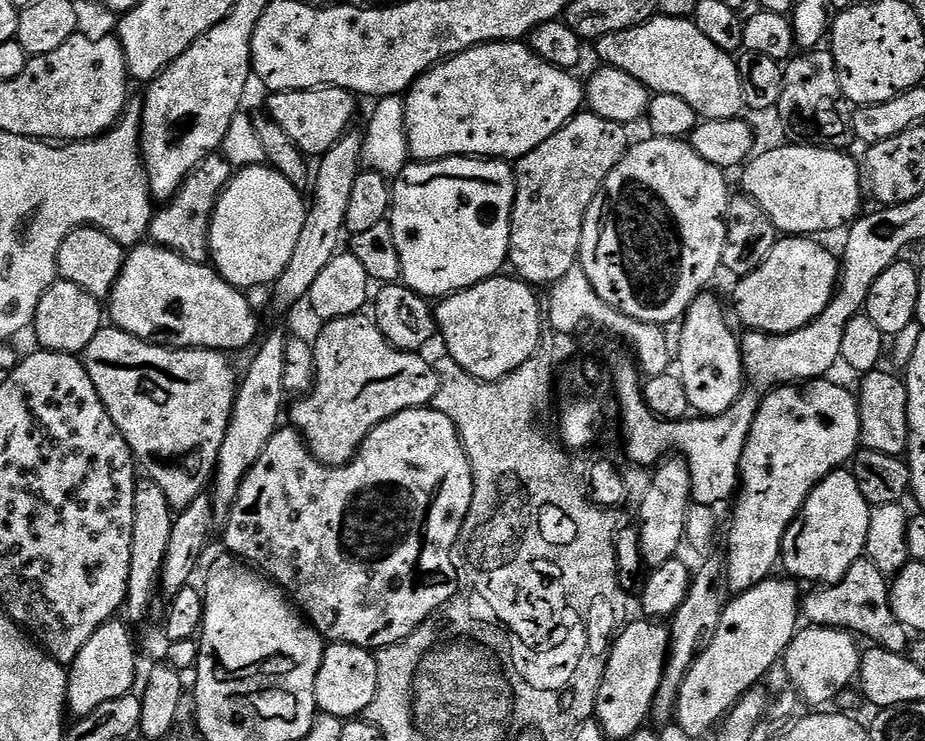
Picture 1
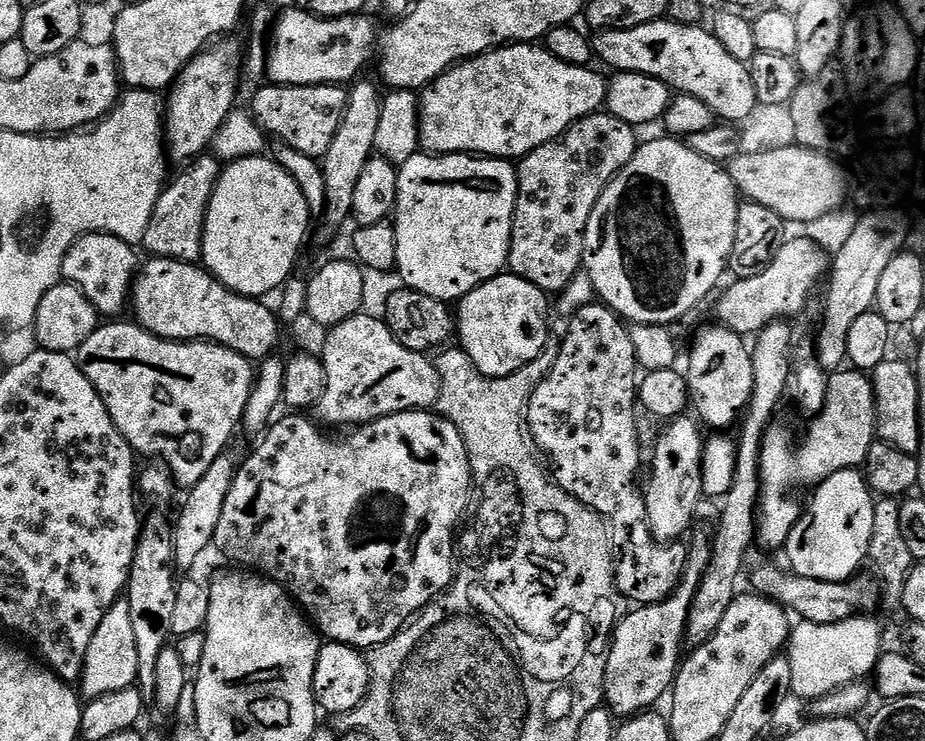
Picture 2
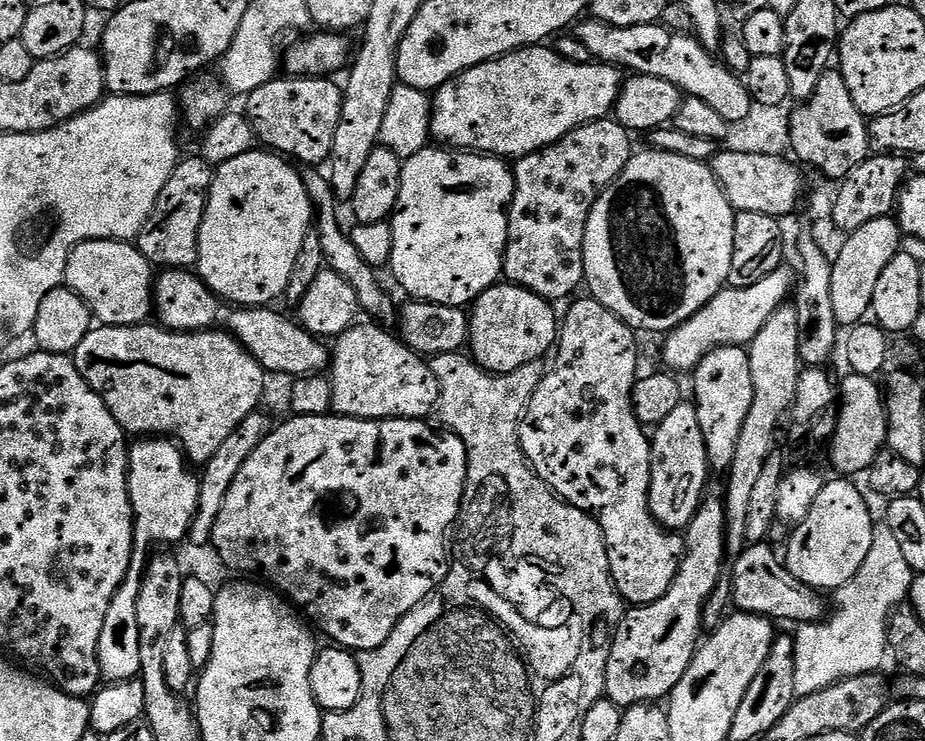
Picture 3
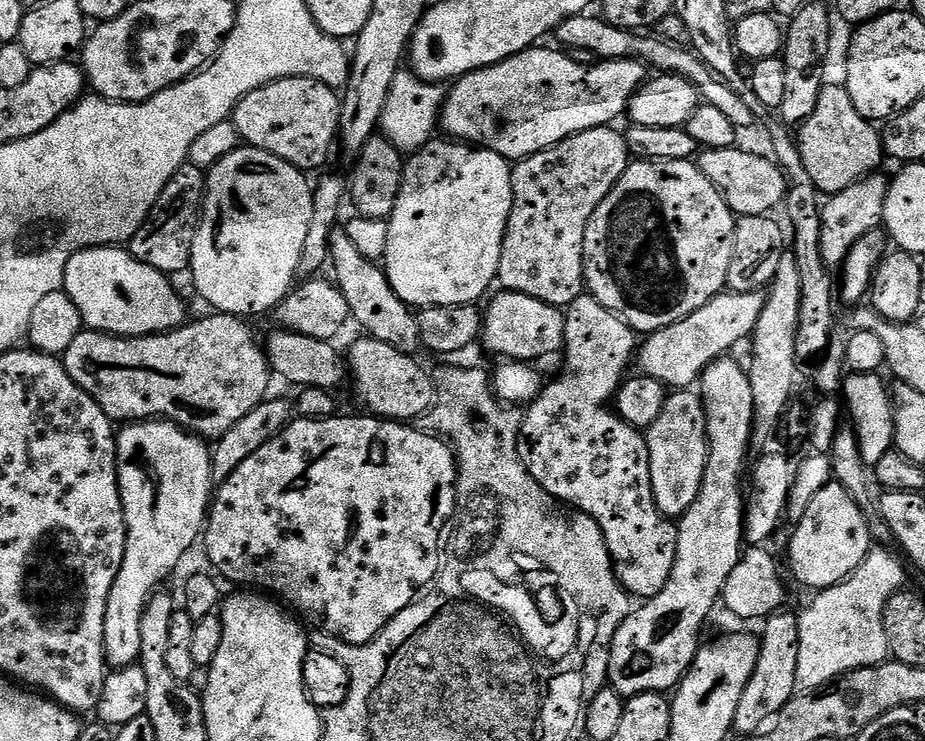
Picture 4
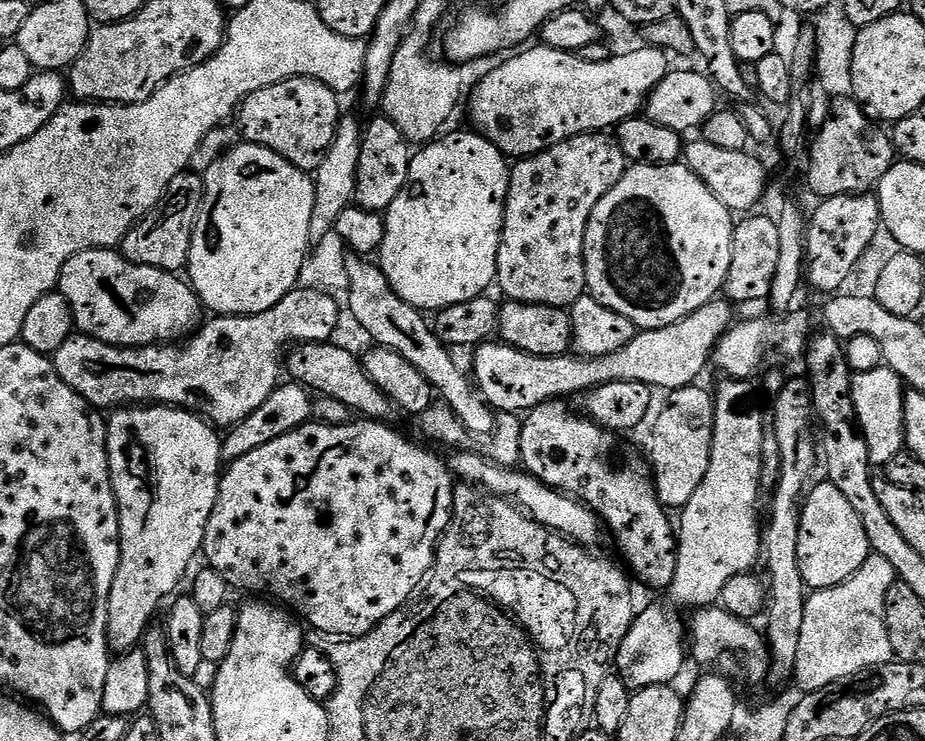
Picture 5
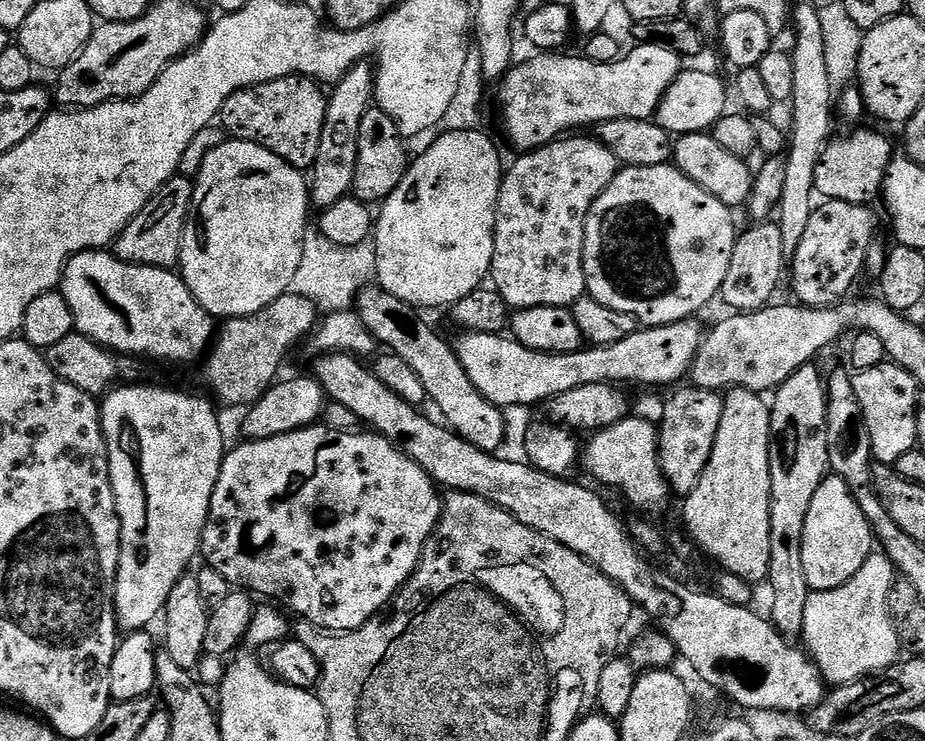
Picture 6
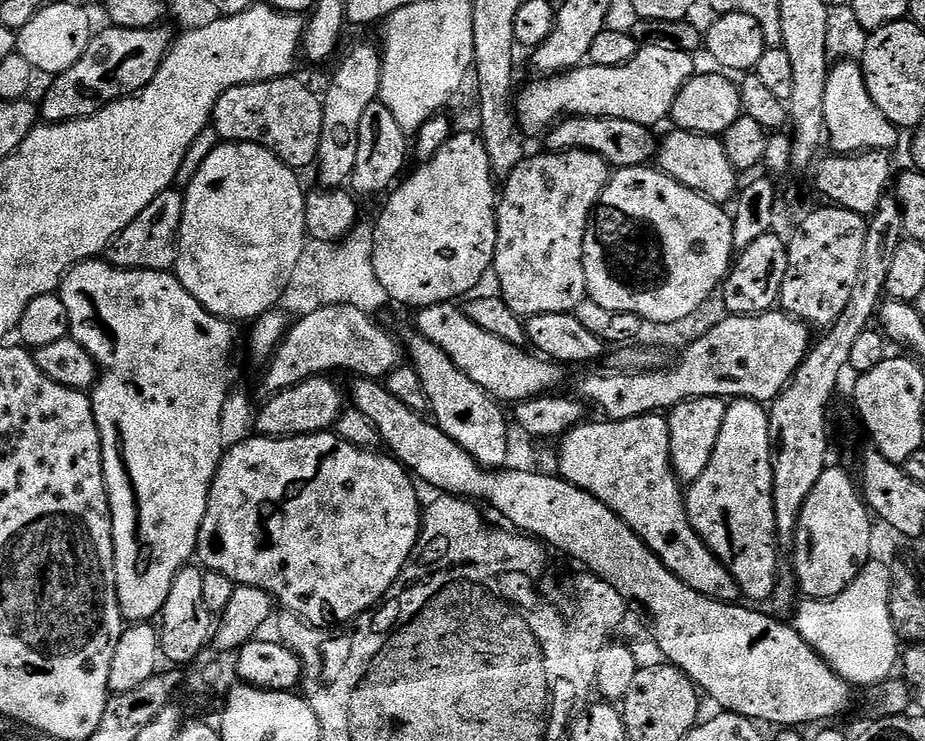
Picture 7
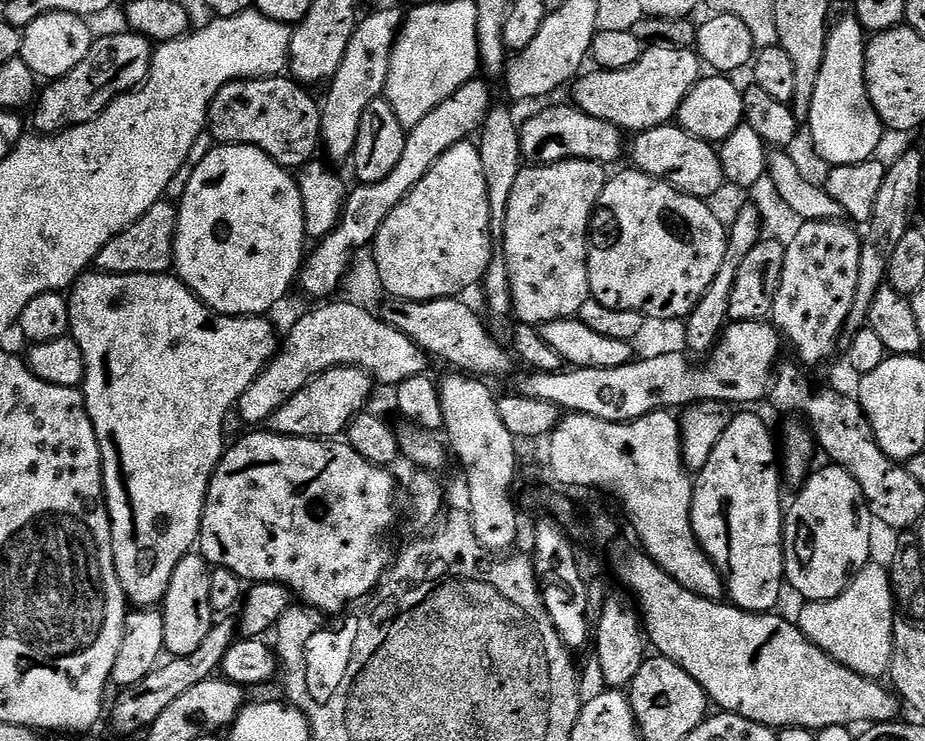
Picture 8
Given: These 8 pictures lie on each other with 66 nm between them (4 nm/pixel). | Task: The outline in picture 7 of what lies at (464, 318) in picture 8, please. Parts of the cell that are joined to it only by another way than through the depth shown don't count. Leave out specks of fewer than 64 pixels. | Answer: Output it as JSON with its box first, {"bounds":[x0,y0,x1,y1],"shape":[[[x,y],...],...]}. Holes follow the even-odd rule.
{"bounds":[415,303,565,402],"shape":[[[455,303],[432,304],[429,308],[419,309],[415,315],[416,331],[422,333],[426,338],[430,338],[430,342],[434,342],[434,346],[442,346],[442,350],[446,350],[446,354],[450,354],[454,366],[458,366],[458,370],[462,370],[462,374],[466,374],[466,378],[478,382],[478,386],[482,386],[482,390],[486,390],[489,396],[497,401],[519,402],[528,400],[532,396],[542,396],[559,389],[556,387],[564,380],[565,365],[557,364],[555,360],[547,359],[527,347],[514,346],[510,342],[498,338],[498,334],[490,334],[490,330],[482,330],[482,326],[474,326],[474,322],[470,322],[470,318],[464,313],[463,307],[457,306]]]}

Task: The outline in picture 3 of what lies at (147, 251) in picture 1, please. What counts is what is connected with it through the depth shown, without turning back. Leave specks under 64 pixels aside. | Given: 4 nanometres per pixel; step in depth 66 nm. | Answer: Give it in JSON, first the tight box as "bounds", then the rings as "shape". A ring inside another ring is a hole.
{"bounds":[154,270,329,378],"shape":[[[164,270],[154,280],[154,312],[157,317],[160,315],[159,323],[163,327],[174,332],[227,330],[268,374],[281,372],[287,378],[299,378],[327,373],[329,345],[305,330],[293,317],[292,321],[274,309],[272,306],[233,306],[215,296],[199,275],[188,270]]]}

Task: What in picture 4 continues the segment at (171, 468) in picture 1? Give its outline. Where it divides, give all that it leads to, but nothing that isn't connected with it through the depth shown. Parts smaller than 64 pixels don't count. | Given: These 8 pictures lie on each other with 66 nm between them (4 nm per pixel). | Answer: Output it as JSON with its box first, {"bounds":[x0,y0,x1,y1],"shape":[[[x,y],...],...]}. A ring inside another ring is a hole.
{"bounds":[62,314,270,442],"shape":[[[223,314],[208,315],[212,316],[206,317],[205,320],[196,320],[193,324],[191,322],[185,323],[179,328],[173,328],[170,332],[158,332],[151,336],[113,336],[106,332],[81,330],[78,338],[74,338],[74,342],[70,342],[70,350],[64,352],[62,357],[64,369],[66,374],[70,374],[70,378],[74,378],[74,382],[78,386],[82,386],[82,390],[86,390],[86,394],[90,394],[95,398],[98,406],[102,406],[102,410],[114,422],[170,420],[173,424],[178,424],[201,438],[207,438],[209,441],[215,442],[219,440],[222,434],[226,434],[226,430],[230,430],[230,426],[234,426],[234,422],[246,418],[246,414],[250,414],[250,410],[254,410],[254,406],[258,406],[269,395],[268,376],[270,377],[270,365],[266,359],[266,352],[261,341],[259,344],[256,341],[255,334],[248,329],[249,321],[247,319]]]}

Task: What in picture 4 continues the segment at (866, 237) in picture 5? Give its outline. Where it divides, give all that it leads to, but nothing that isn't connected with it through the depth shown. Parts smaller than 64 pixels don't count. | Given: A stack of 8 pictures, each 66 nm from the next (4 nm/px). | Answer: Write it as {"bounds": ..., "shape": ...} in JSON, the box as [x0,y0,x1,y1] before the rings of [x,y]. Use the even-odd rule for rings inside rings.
{"bounds":[820,174,889,269],"shape":[[[873,174],[846,186],[846,190],[833,192],[823,201],[821,214],[820,256],[830,267],[839,269],[845,258],[866,238],[866,234],[877,231],[884,223],[883,210],[889,186],[889,177]]]}

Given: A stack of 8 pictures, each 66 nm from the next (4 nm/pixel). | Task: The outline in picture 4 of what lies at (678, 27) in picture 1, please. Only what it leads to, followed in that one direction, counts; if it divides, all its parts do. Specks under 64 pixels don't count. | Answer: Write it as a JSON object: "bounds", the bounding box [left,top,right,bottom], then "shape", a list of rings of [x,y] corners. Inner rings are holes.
{"bounds":[554,14,757,128],"shape":[[[581,14],[574,18],[566,18],[566,22],[559,24],[555,30],[554,40],[557,40],[555,43],[557,45],[565,44],[565,46],[560,46],[568,50],[574,48],[590,50],[601,61],[635,58],[647,65],[649,69],[660,68],[656,70],[664,74],[681,76],[692,83],[695,88],[699,88],[700,98],[703,103],[722,110],[722,114],[726,114],[726,118],[730,118],[730,122],[735,128],[750,127],[757,123],[754,114],[742,102],[738,94],[721,80],[715,72],[712,72],[691,47],[672,44],[655,34],[637,34],[627,28],[614,26],[609,20],[603,19],[599,15],[596,15],[597,17],[592,15]]]}

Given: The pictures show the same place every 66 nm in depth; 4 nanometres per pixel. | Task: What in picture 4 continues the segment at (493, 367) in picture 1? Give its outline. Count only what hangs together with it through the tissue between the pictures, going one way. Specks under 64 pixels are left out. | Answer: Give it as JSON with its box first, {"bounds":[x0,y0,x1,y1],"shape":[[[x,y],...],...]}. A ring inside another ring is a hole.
{"bounds":[482,290,564,362],"shape":[[[507,290],[497,291],[497,296],[493,298],[488,304],[488,309],[485,307],[482,312],[482,344],[484,340],[484,348],[488,352],[493,352],[494,355],[500,356],[496,358],[503,358],[508,362],[540,362],[543,356],[552,356],[561,351],[564,347],[564,312],[559,308],[550,306],[546,302],[538,302],[538,298],[530,298],[526,294],[518,294],[517,292],[510,292]]]}

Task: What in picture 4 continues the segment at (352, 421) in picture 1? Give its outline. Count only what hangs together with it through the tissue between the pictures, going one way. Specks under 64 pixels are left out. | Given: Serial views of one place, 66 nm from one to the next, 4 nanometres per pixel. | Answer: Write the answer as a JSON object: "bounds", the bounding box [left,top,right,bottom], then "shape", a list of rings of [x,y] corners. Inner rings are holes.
{"bounds":[346,334,436,422],"shape":[[[364,334],[361,335],[361,340],[357,342],[356,345],[352,348],[352,353],[347,353],[346,360],[347,363],[350,365],[350,380],[353,380],[354,383],[356,383],[356,396],[358,399],[361,400],[362,403],[365,404],[367,411],[371,413],[373,416],[379,416],[386,420],[395,420],[397,422],[412,422],[415,421],[415,416],[417,418],[423,417],[425,413],[431,409],[435,399],[436,399],[436,386],[433,380],[433,377],[431,375],[428,376],[426,373],[424,373],[424,368],[422,365],[419,364],[418,361],[416,361],[416,358],[413,358],[409,353],[406,352],[399,352],[394,346],[390,346],[386,342],[378,342],[373,338],[373,336]]]}

